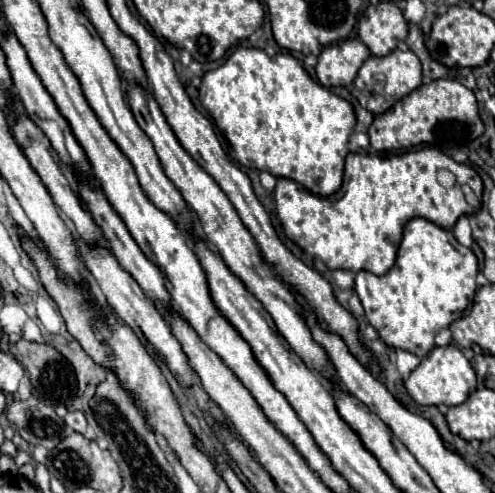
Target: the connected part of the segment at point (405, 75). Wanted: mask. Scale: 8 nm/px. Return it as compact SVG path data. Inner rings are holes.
M394 49L386 57L370 57L370 59L366 59L364 65L360 67L360 71L358 71L358 77L354 79L354 83L348 89L360 101L362 107L366 107L374 115L378 115L378 113L384 113L386 109L390 109L396 101L400 101L402 97L406 97L410 91L414 91L420 83L422 83L422 65L420 65L420 59L412 51ZM376 75L384 77L382 85L380 85L380 81L374 79Z

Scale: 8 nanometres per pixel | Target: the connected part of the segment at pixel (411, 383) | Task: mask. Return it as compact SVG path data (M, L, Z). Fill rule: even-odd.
M434 347L422 361L420 365L410 373L408 381L404 383L412 399L420 405L460 405L464 399L476 391L476 371L472 369L470 361L462 355L458 347Z

